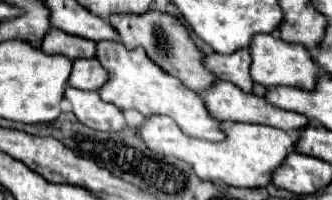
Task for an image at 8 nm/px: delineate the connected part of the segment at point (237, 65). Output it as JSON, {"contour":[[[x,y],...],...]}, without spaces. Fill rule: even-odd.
{"contour":[[[237,50],[237,54],[209,54],[205,56],[205,66],[217,74],[219,80],[227,80],[241,88],[243,92],[253,90],[253,80],[249,76],[251,52]]]}

